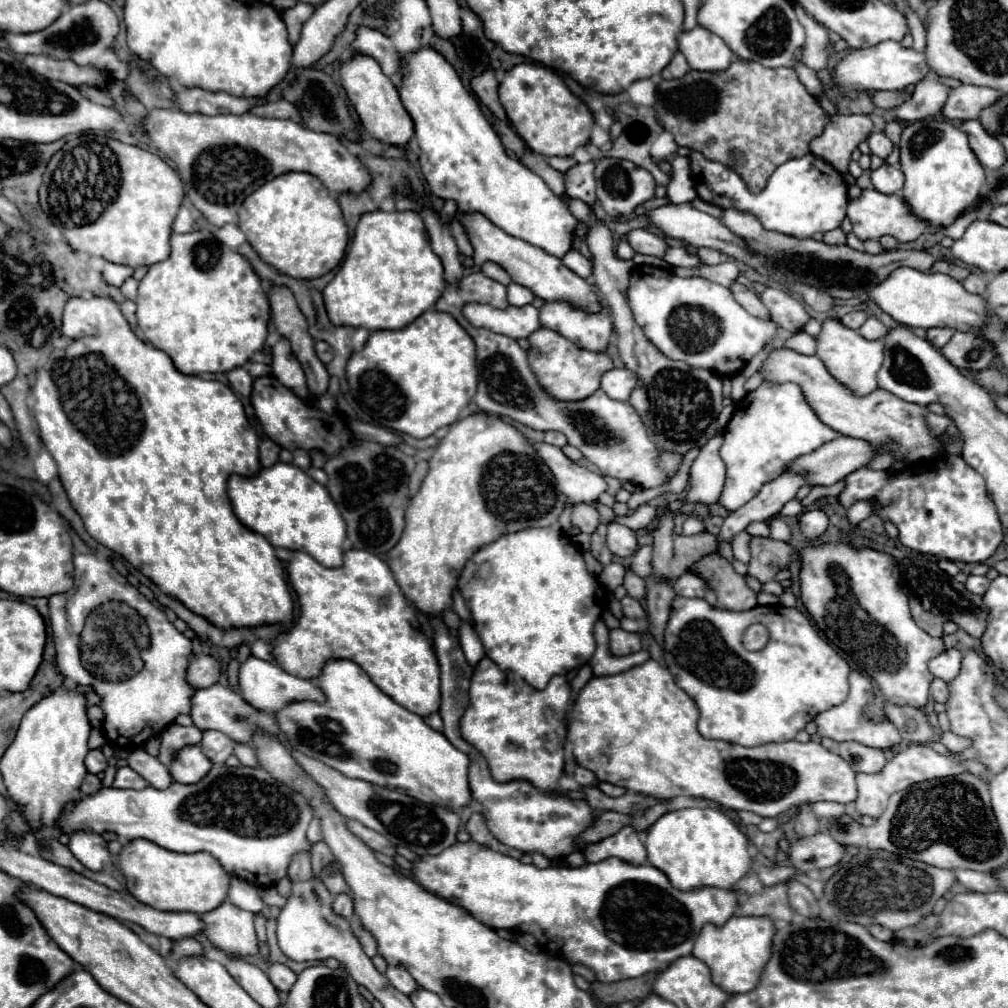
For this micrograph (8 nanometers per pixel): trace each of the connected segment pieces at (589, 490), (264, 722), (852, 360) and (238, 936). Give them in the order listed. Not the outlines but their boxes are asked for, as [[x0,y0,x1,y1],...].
[[531,443,607,503],[191,683,287,745],[815,319,883,395],[203,901,257,957]]

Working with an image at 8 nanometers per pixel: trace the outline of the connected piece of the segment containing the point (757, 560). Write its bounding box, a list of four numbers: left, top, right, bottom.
[749,537,795,583]

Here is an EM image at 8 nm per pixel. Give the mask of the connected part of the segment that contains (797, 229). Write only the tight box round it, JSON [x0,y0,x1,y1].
[691,151,847,239]

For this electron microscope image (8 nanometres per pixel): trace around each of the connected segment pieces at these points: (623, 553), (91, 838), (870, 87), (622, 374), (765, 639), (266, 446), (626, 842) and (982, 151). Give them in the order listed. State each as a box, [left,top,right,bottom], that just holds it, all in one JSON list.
[[607,523,637,557],[69,831,113,871],[833,41,931,97],[601,369,635,401],[743,625,769,651],[259,439,281,467],[583,827,647,863],[959,119,1005,171]]

